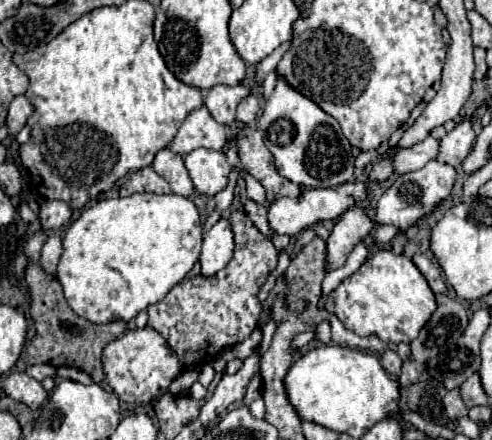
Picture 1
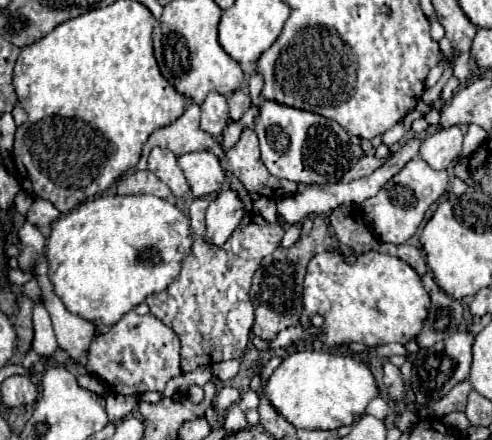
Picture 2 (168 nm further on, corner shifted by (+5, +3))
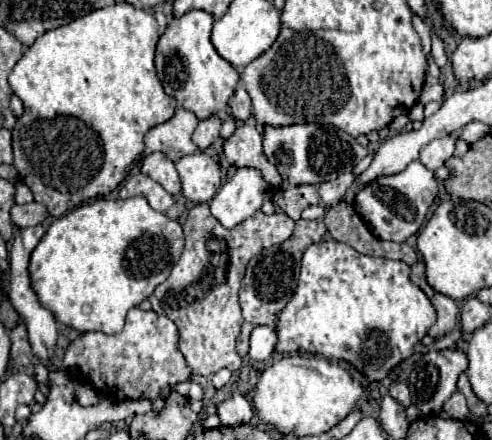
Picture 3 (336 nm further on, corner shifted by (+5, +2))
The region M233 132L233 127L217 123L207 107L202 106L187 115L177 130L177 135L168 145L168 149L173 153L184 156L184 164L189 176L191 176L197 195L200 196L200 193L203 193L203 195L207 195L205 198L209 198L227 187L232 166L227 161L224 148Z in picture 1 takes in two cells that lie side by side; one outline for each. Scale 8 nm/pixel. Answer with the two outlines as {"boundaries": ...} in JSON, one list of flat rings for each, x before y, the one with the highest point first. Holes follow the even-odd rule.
{"boundaries":[[[198,107,187,115,168,149,182,156,199,148,221,151,226,147,233,132,233,127,217,123,207,107]],[[194,149,184,155,184,164,191,176,197,195,214,196,227,187,231,165,227,161,224,150]]]}

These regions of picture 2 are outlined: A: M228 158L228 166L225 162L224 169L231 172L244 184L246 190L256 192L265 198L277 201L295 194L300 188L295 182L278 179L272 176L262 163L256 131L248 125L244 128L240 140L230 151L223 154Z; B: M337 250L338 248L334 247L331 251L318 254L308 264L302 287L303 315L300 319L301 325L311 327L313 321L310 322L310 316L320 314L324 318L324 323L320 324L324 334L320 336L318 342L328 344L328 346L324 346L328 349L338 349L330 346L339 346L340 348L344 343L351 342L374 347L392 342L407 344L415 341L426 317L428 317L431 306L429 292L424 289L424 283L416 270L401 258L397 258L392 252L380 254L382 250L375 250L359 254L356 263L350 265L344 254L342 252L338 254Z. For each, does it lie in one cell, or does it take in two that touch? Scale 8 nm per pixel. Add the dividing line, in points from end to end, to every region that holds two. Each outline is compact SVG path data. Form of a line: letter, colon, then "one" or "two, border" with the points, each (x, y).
A: one
B: one

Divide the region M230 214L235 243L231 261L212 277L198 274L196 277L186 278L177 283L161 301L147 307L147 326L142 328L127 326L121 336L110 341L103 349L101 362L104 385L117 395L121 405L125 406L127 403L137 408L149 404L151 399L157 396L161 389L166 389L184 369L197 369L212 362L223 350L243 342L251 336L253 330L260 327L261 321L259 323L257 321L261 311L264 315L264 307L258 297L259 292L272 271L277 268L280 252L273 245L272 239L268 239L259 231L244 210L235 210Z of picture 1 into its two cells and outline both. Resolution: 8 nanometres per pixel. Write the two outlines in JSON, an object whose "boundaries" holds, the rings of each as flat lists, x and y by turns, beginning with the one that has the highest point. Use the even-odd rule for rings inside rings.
{"boundaries":[[[242,211,230,213,234,231,234,254,231,261,212,277,196,275,177,283,167,296,147,307,148,327,163,336,170,349,177,353,183,369,197,369,215,360,221,352,251,336,260,327,259,315,264,315,259,299,261,286,277,268,279,250,272,239,259,231]],[[127,326,121,336,103,349,104,385,120,399,121,405,145,406,157,396,161,389,166,389,171,381,183,372,177,353,170,349,169,343,153,327,137,328]]]}

